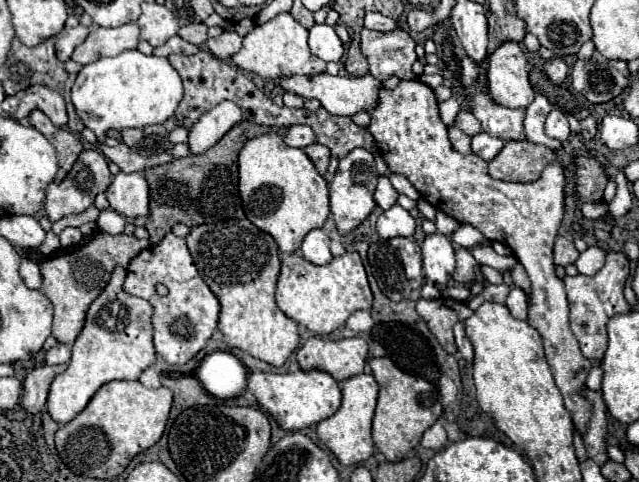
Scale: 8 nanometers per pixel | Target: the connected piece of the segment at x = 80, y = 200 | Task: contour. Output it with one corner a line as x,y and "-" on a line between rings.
85,149
79,159
75,161
73,169
67,173
67,177
61,181
61,185
55,185
51,183
47,187
47,197
45,197
45,213
49,217
49,221
59,221
61,217
65,215
71,215
71,213
83,213
87,207
93,205
95,201
95,195
105,191
111,183
111,173
109,173
109,163
107,159
95,151
95,149

